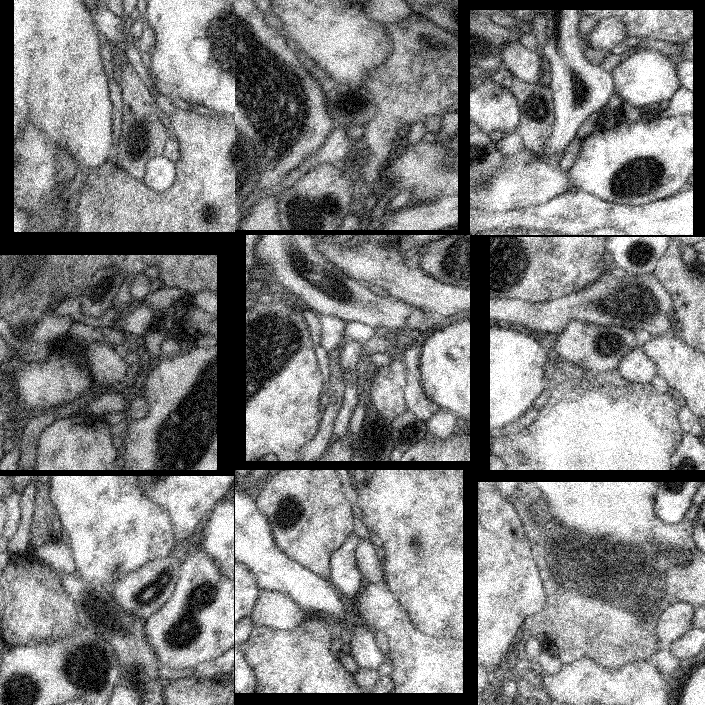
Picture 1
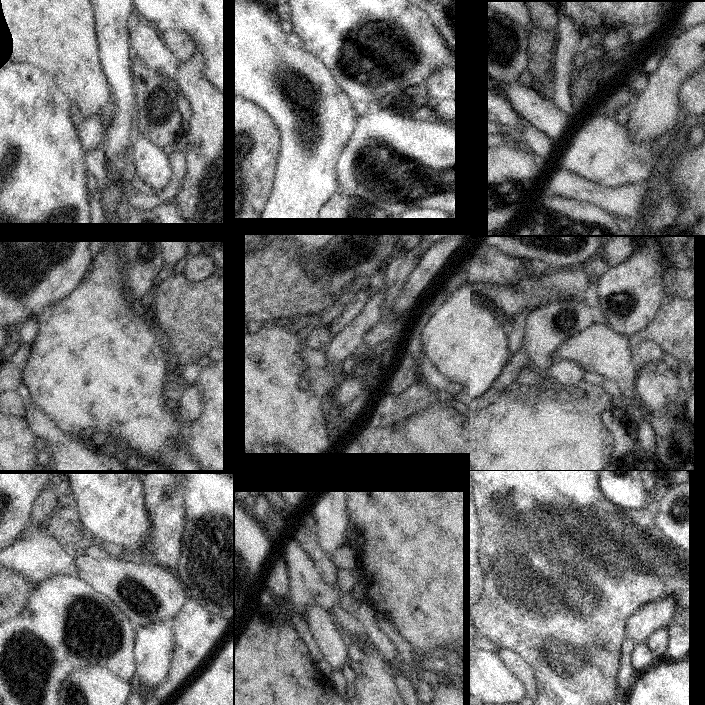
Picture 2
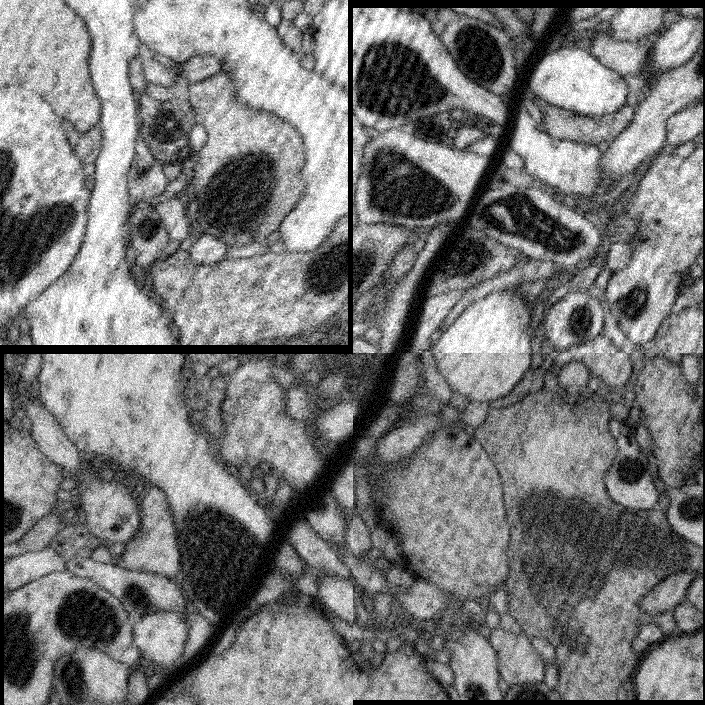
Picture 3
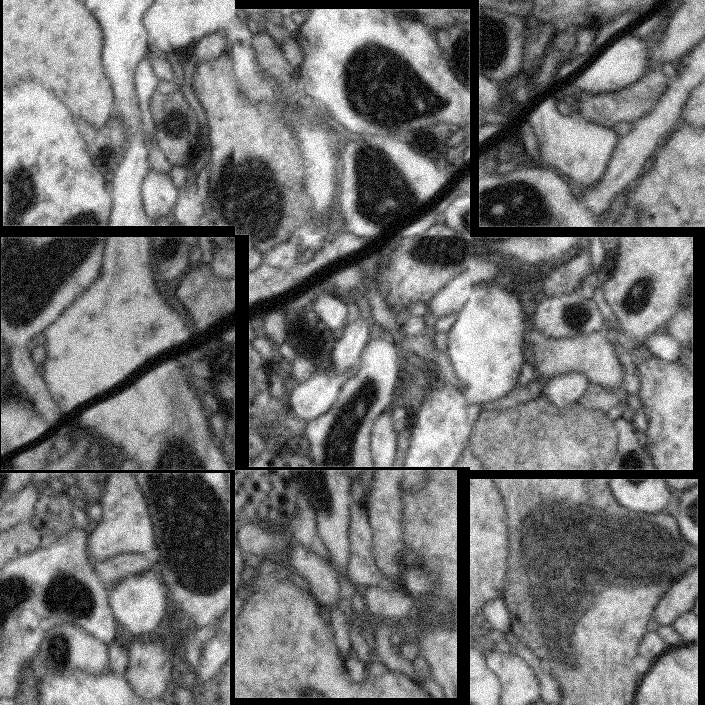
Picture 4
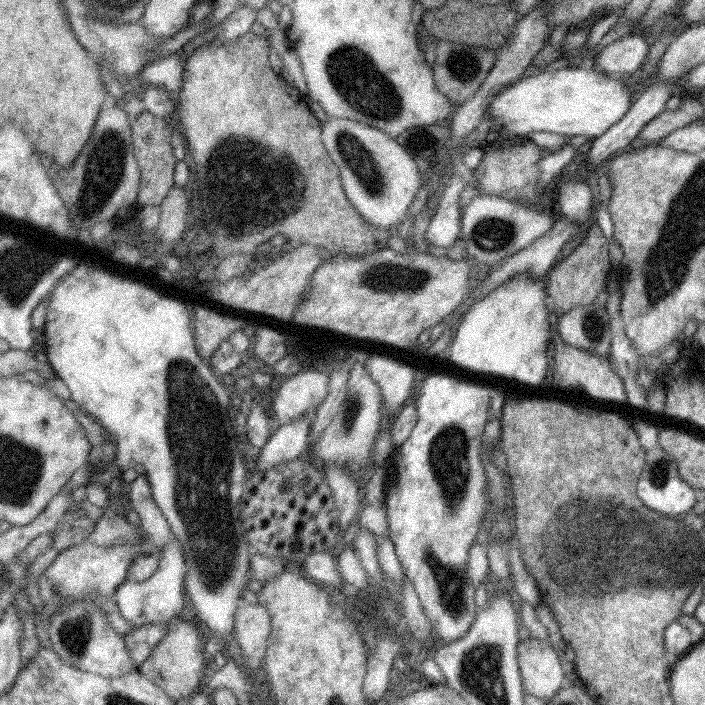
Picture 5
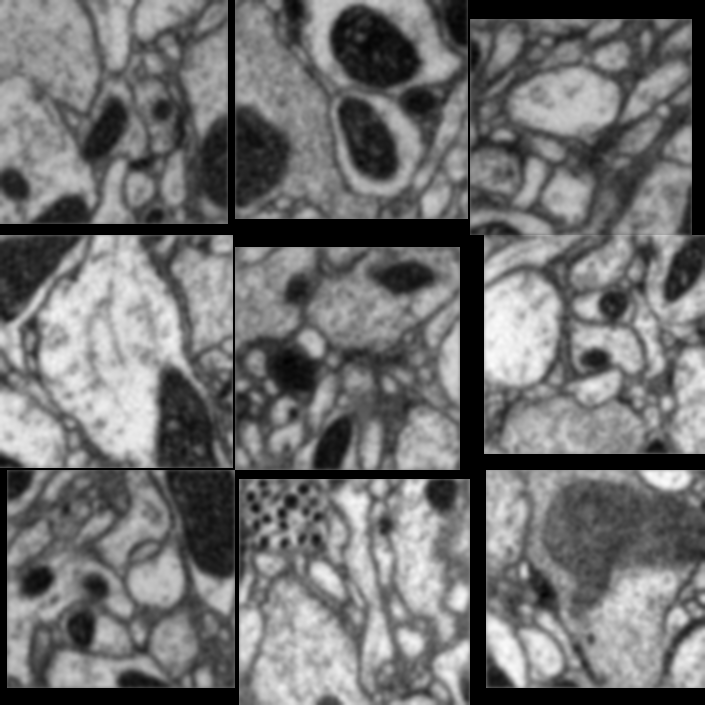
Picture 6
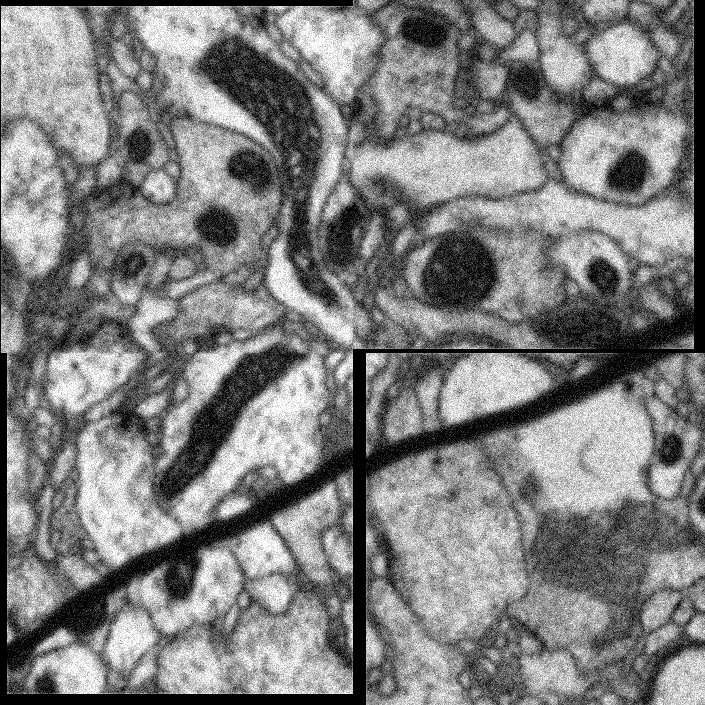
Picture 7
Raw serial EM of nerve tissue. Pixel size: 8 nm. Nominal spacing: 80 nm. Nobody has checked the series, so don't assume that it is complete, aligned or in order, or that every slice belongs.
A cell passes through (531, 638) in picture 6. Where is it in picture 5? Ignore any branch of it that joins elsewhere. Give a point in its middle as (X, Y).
(542, 672)

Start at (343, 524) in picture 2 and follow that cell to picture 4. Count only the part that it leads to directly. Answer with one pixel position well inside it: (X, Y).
(385, 440)

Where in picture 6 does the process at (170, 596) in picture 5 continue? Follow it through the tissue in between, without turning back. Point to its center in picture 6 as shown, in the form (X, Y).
(160, 584)

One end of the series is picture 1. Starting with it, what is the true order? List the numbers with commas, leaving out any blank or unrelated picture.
1, 7, 2, 3, 4, 6, 5

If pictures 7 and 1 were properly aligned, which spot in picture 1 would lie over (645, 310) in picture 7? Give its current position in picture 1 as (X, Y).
(669, 276)

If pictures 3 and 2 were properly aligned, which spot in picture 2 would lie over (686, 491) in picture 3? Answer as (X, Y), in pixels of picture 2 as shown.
(679, 486)

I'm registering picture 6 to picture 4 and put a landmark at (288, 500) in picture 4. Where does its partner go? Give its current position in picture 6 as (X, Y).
(311, 523)

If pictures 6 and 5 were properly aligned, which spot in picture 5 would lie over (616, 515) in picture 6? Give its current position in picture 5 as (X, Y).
(616, 533)

